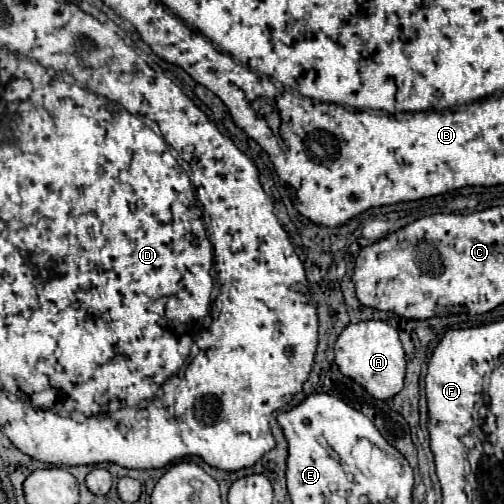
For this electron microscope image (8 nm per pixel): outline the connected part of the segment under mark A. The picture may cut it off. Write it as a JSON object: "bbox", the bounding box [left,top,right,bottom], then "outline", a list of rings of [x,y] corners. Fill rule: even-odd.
{"bbox":[334,320,406,400],"outline":[[[364,320],[348,324],[334,344],[334,354],[336,354],[334,362],[340,368],[340,372],[358,382],[370,396],[378,400],[388,400],[402,390],[406,356],[394,326],[380,320]]]}

